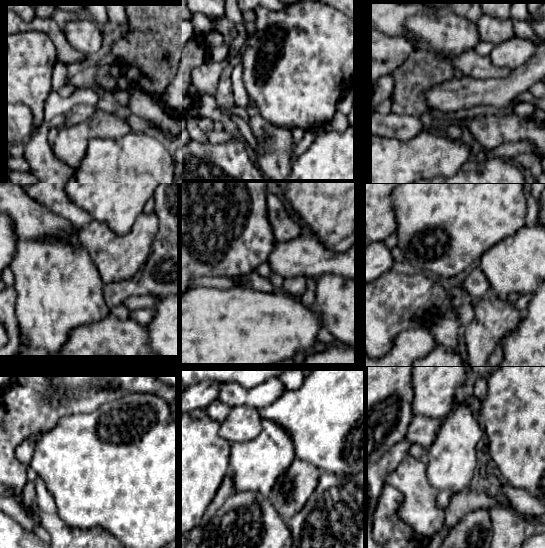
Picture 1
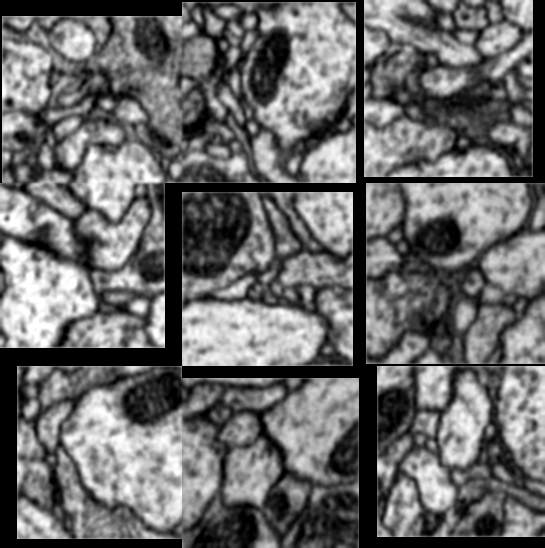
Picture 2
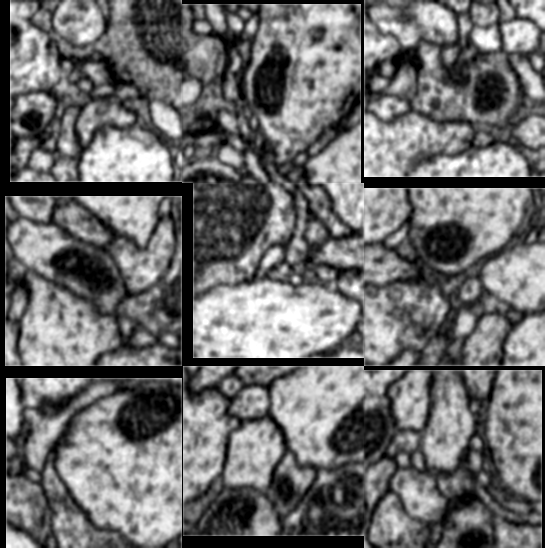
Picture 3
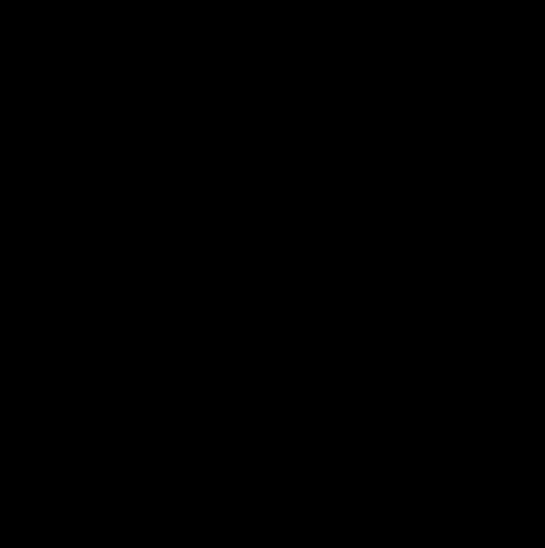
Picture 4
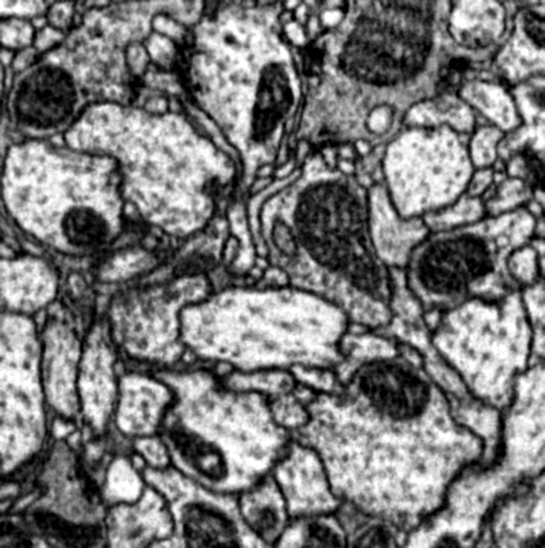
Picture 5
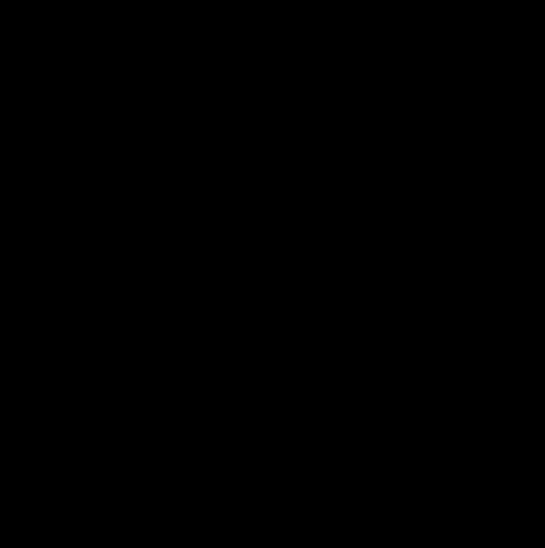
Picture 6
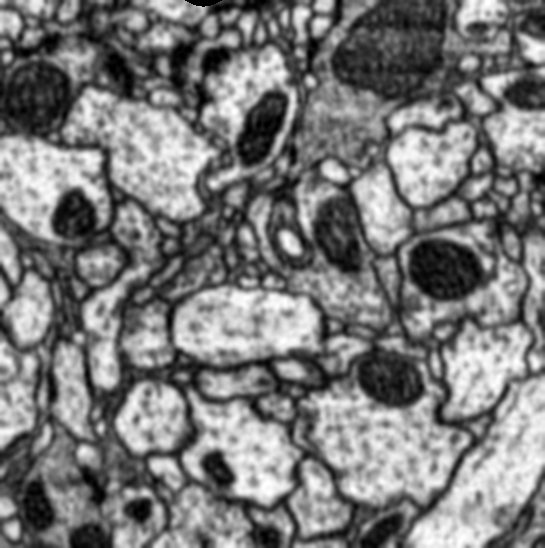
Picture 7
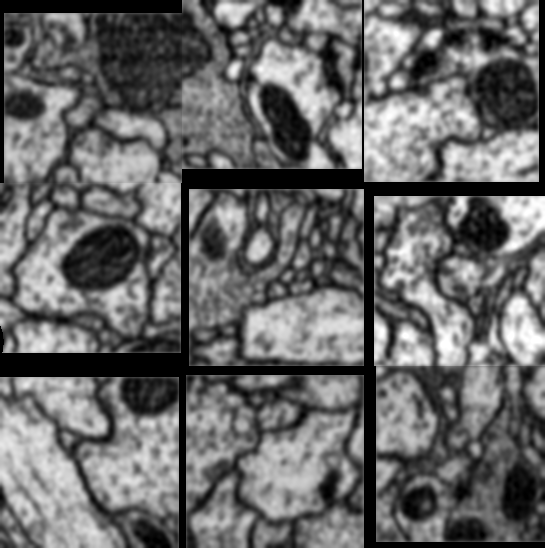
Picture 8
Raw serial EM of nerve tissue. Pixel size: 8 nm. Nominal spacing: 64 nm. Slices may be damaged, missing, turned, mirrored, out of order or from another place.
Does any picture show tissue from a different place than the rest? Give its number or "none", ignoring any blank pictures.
none

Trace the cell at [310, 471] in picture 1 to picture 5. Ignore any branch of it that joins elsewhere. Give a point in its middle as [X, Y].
[264, 510]

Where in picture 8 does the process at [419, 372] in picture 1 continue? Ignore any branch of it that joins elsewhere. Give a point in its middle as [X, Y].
[399, 420]

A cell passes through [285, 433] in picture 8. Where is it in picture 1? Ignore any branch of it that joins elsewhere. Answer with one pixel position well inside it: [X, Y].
[348, 412]

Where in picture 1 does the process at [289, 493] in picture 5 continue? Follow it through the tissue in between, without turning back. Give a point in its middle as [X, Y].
[256, 465]

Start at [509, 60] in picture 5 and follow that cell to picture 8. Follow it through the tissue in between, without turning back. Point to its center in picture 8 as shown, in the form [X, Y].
[10, 44]

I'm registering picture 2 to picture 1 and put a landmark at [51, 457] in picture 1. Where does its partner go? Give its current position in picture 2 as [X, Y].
[74, 436]

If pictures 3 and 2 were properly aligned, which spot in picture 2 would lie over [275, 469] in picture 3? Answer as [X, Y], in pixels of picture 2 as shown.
[269, 494]

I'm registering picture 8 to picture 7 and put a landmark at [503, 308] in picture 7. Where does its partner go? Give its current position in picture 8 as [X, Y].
[40, 295]

